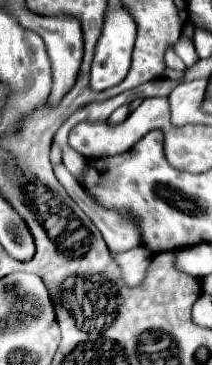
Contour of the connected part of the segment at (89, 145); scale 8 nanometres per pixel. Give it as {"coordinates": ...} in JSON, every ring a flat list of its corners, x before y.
{"coordinates":[[153,97,145,99,121,125,111,127,109,123,79,123,71,133,69,133,69,145,85,155,87,159,101,159,101,157,113,157,129,151,141,137,145,137,153,129,161,129,163,123,171,123,171,113,169,113,169,101,167,97]]}

